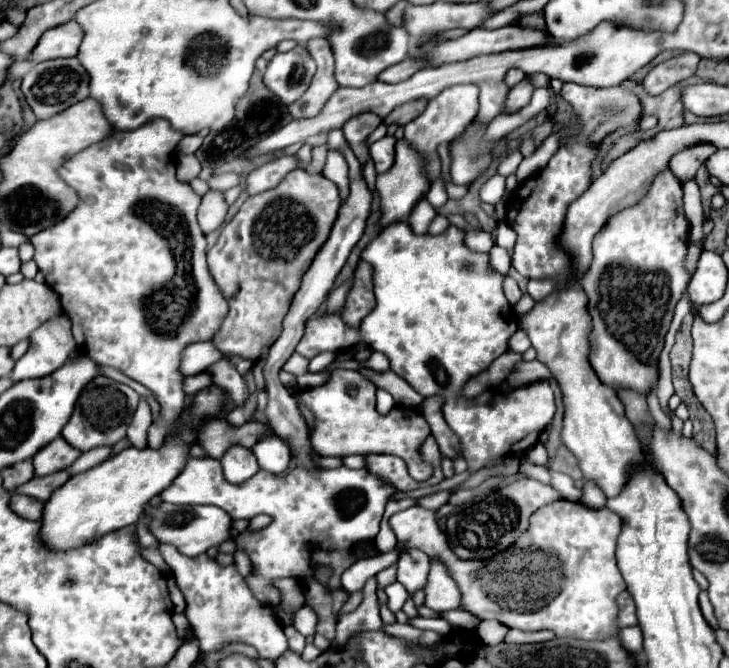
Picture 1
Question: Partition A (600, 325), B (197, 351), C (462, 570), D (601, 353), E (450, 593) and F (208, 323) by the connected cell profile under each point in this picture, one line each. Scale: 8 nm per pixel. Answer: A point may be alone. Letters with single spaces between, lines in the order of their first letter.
A D
B
C
E
F

